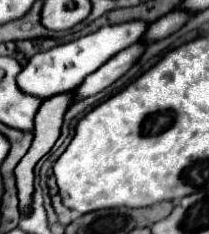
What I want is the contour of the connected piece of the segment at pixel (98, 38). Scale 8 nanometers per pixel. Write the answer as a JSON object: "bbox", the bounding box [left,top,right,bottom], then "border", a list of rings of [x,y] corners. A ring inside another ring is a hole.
{"bbox":[16,21,148,101],"border":[[[144,21],[106,25],[106,27],[100,27],[98,31],[90,33],[86,37],[80,37],[80,39],[70,41],[70,43],[58,45],[54,49],[36,53],[26,63],[26,67],[20,71],[20,75],[16,77],[16,85],[26,95],[36,95],[42,101],[50,99],[54,95],[60,95],[60,93],[74,91],[90,73],[94,73],[98,67],[102,67],[110,57],[114,57],[122,49],[130,47],[132,43],[140,41],[140,37],[144,35],[146,27],[148,27],[148,23],[144,23]]]}

